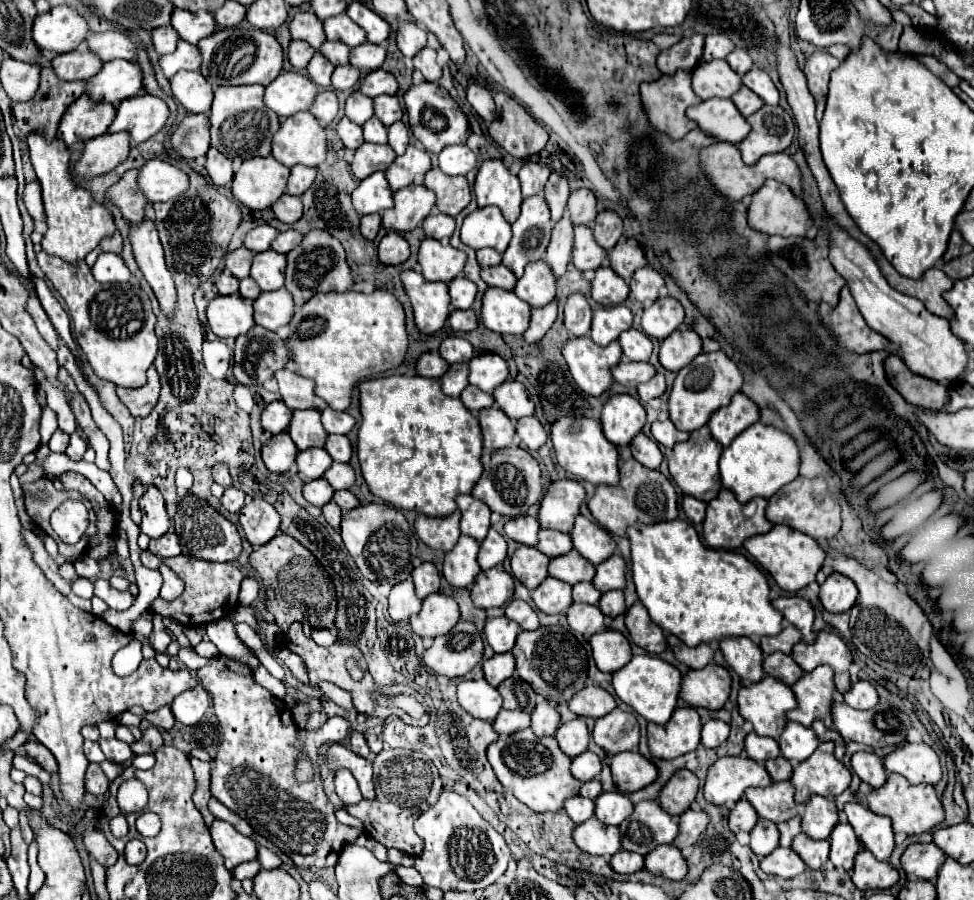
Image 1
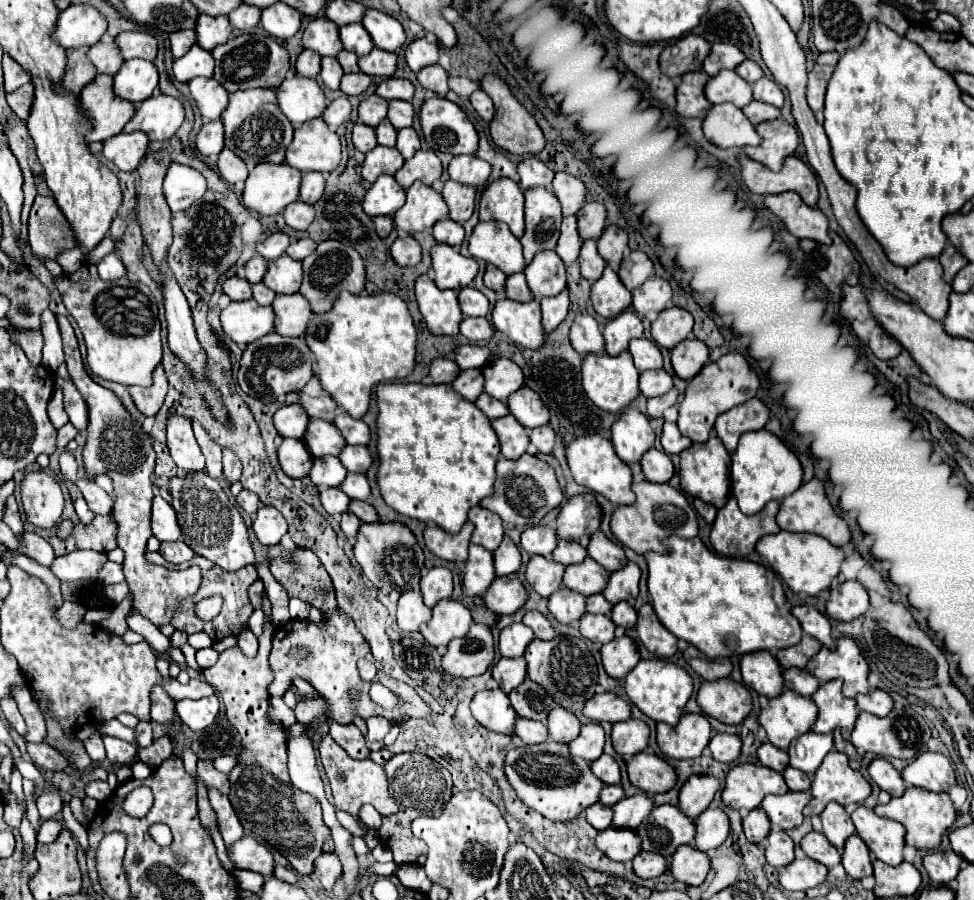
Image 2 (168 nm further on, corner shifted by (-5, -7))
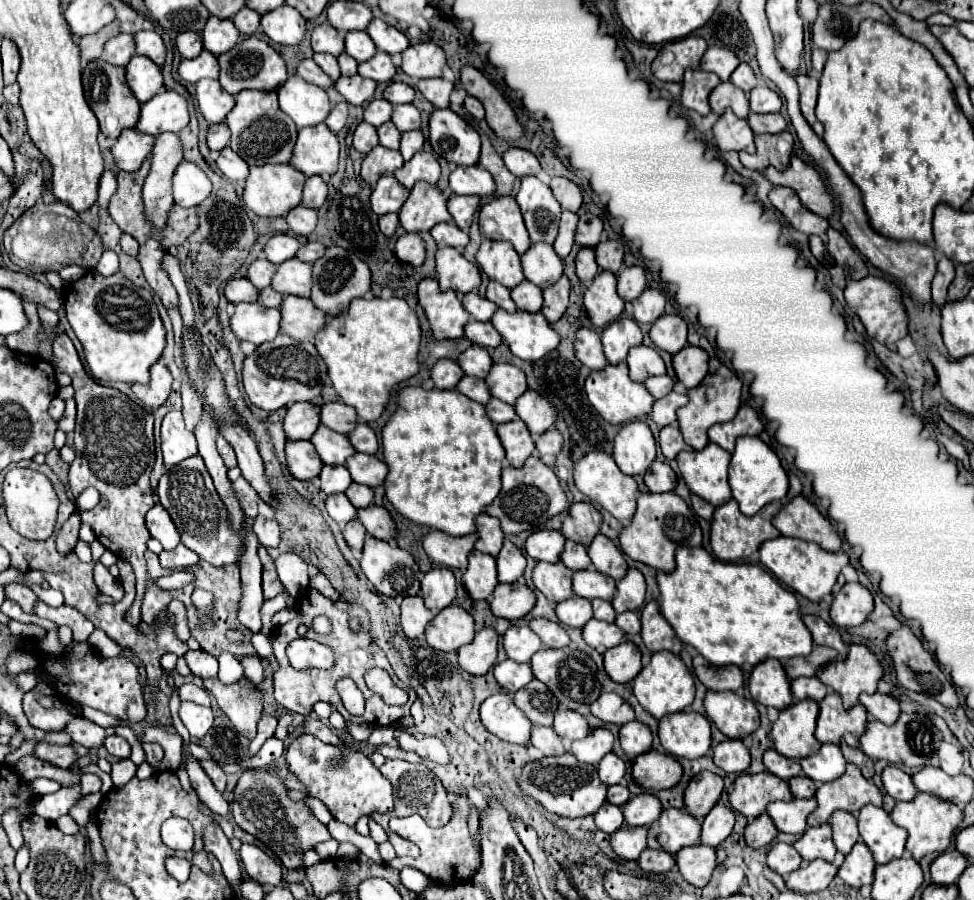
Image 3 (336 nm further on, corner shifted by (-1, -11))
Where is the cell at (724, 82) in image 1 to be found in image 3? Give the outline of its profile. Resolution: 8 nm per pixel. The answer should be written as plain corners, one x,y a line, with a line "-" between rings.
722,82
712,90
710,94
710,108
716,114
724,114
726,108
732,108
738,118
748,118
750,106
748,106
748,96
736,88
732,82

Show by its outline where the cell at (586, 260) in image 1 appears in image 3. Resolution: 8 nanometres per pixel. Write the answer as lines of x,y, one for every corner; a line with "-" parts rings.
580,248
576,256
576,274
584,286
590,286
594,276
598,274
598,264
594,260
594,250
592,248

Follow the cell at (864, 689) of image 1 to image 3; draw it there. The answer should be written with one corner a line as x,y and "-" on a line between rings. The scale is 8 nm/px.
860,694
860,702
866,706
868,714
874,718
874,720
880,720
888,726
896,724
898,716
900,716
900,704
896,698
892,696
886,696
886,694

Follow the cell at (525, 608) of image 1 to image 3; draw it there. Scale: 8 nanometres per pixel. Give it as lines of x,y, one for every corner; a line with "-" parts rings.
532,618
530,628
540,636
546,648
564,648
570,644
566,630
556,622
550,622
546,618

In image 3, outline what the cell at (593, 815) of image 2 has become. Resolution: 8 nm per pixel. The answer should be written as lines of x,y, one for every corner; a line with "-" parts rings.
606,802
598,812
596,812
596,826
608,834
616,832
622,824
624,824
624,814
622,814
622,808
616,806
616,804
610,804

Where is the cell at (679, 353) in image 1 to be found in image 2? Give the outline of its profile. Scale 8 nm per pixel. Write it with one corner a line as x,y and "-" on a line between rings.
686,338
672,350
672,368
682,380
692,380
706,362
708,346
698,338

